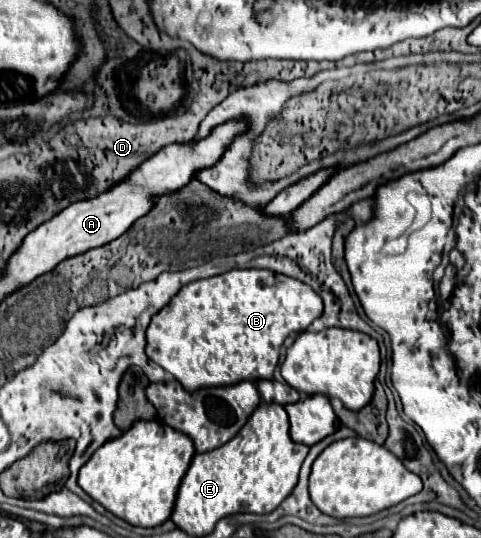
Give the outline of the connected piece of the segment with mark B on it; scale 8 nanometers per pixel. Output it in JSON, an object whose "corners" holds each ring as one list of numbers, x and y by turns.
{"corners":[[233,269,223,275,199,279,179,289,177,297,153,315,147,329,147,357,171,373,187,391,225,387,239,381,271,379,287,335,305,331,323,311,323,301,309,285,263,269]]}

